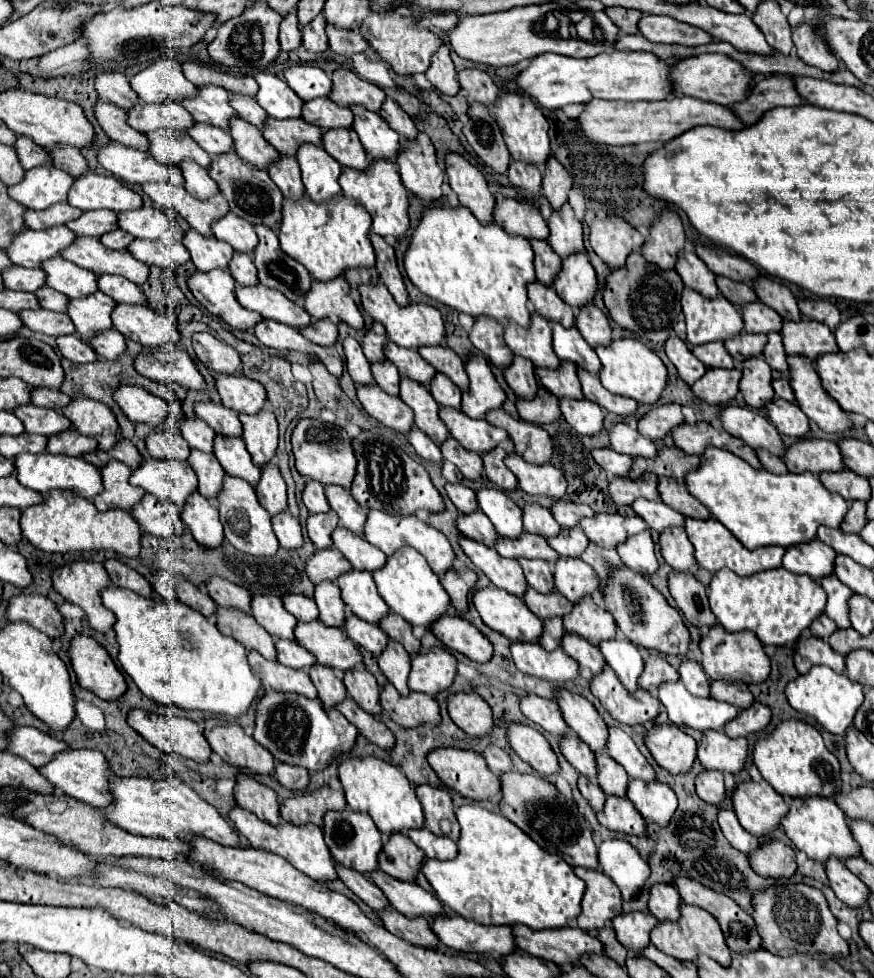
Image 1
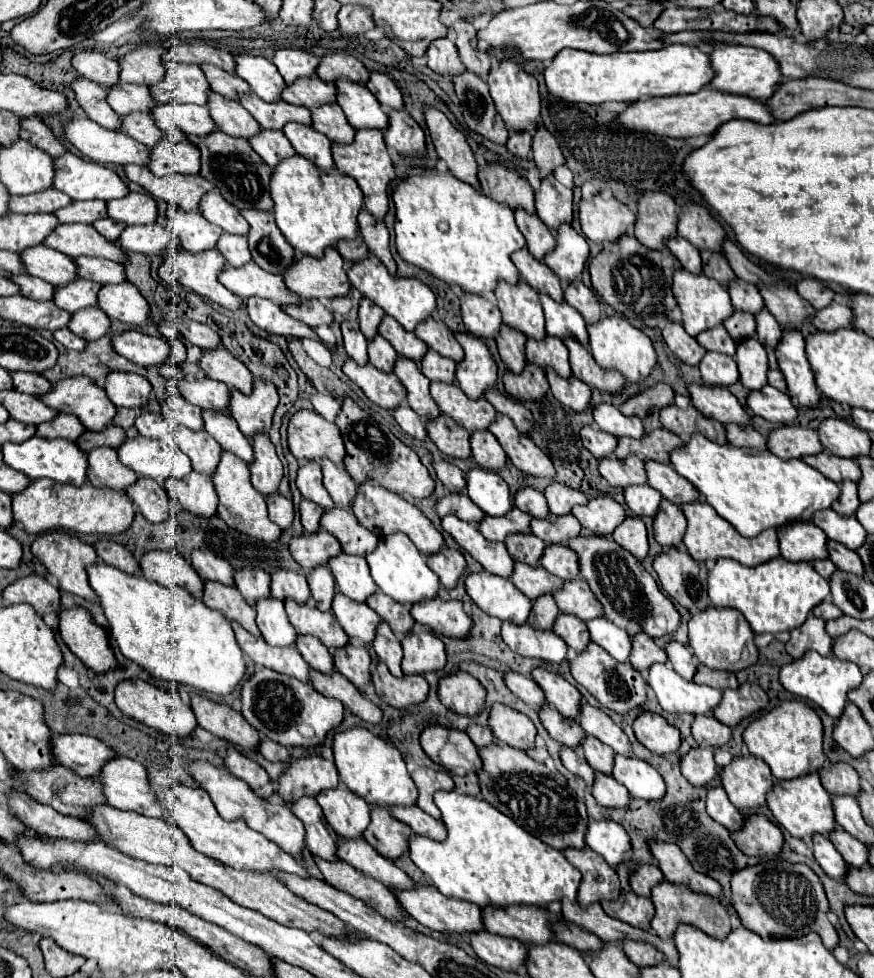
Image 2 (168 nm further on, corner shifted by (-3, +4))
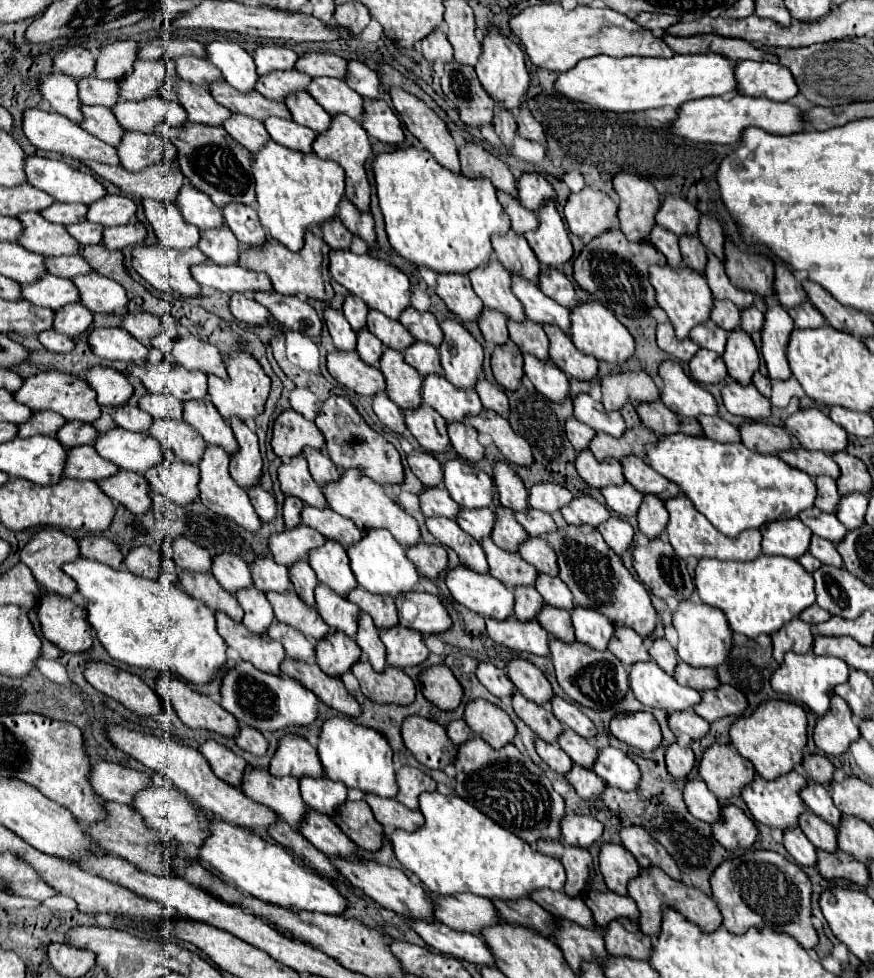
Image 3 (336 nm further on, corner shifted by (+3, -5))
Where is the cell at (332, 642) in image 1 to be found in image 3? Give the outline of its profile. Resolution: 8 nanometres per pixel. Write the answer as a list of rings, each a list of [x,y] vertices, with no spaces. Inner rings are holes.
[[[292,589],[284,593],[266,593],[266,597],[272,603],[278,621],[296,627],[310,641],[320,641],[326,637],[330,627],[324,623],[318,609],[304,605],[304,601],[300,601]]]

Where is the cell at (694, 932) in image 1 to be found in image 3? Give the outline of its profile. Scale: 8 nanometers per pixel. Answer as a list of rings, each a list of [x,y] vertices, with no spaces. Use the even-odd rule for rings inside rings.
[[[648,867],[648,869],[640,869],[640,873],[636,877],[632,877],[628,881],[628,895],[636,901],[640,917],[638,917],[638,927],[644,935],[648,937],[658,937],[660,935],[660,919],[662,919],[662,905],[670,905],[672,909],[680,911],[684,917],[688,917],[688,921],[696,923],[698,927],[702,927],[704,931],[714,931],[722,925],[722,915],[718,911],[718,905],[714,903],[712,897],[704,895],[700,889],[686,885],[682,881],[676,881],[672,877],[668,877],[664,871],[660,871],[658,867]]]

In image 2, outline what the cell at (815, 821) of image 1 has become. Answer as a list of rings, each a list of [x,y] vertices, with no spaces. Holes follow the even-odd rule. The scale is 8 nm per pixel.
[[[808,774],[794,780],[776,780],[774,790],[768,794],[768,808],[772,810],[776,822],[800,840],[810,840],[814,834],[830,834],[838,828],[834,820],[832,796],[824,790],[818,774]]]

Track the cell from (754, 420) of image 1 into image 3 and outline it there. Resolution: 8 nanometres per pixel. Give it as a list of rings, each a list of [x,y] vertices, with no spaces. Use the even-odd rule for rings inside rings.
[[[662,361],[658,367],[658,375],[664,383],[664,389],[660,389],[660,401],[668,409],[682,417],[716,415],[714,397],[694,379],[690,379],[676,361]]]

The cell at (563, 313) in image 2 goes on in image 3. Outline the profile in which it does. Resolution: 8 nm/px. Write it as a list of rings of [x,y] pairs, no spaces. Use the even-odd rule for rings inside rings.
[[[512,273],[512,291],[524,305],[528,319],[536,323],[558,325],[562,331],[570,329],[570,311],[552,301],[548,295],[544,295],[534,281],[528,281],[518,273]]]

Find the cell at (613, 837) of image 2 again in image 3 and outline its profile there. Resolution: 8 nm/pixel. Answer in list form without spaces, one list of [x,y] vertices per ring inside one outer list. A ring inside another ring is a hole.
[[[566,813],[564,825],[562,825],[562,839],[568,845],[576,845],[582,849],[588,849],[594,841],[598,841],[602,835],[602,825],[592,815],[580,815],[580,813]]]

